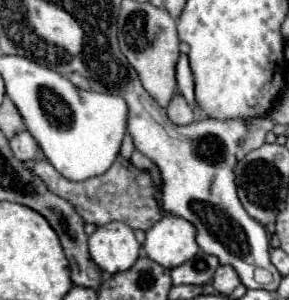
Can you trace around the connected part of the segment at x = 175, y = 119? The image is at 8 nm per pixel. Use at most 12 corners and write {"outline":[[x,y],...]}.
{"outline":[[176,93],[166,107],[174,125],[190,125],[194,109]]}

